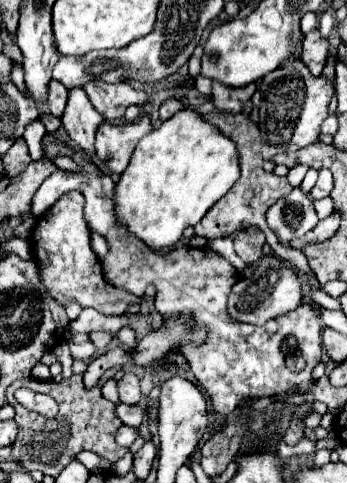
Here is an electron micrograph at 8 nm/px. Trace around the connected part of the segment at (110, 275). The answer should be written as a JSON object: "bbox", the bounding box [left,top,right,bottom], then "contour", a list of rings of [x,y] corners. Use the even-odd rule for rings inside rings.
{"bbox":[32,162,322,416],"contour":[[[92,162],[82,166],[80,172],[58,168],[34,194],[32,214],[44,214],[58,200],[58,196],[70,190],[80,190],[84,194],[86,222],[92,232],[102,234],[110,246],[108,254],[102,258],[104,278],[116,288],[122,288],[134,296],[144,296],[146,286],[154,284],[156,310],[162,318],[190,316],[194,318],[196,328],[208,330],[208,336],[200,346],[194,346],[194,342],[180,342],[178,348],[190,364],[196,380],[206,388],[212,408],[220,416],[230,416],[244,398],[276,396],[290,390],[296,390],[298,394],[308,392],[314,386],[312,370],[322,358],[322,326],[318,312],[304,302],[300,308],[280,316],[278,324],[252,326],[230,318],[226,300],[232,286],[238,282],[238,270],[210,248],[178,246],[166,254],[158,254],[146,248],[146,244],[140,244],[140,240],[136,240],[136,236],[132,236],[124,226],[118,228],[116,224],[114,186],[114,180]]]}

